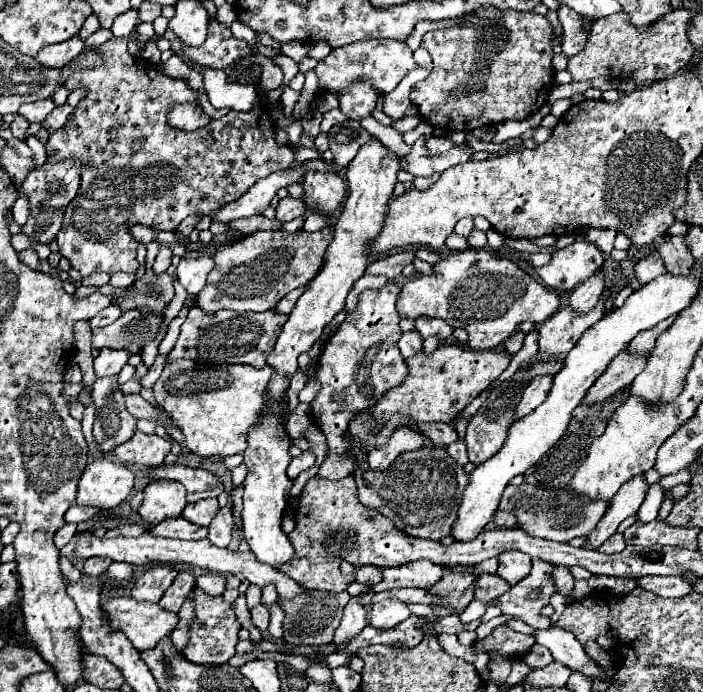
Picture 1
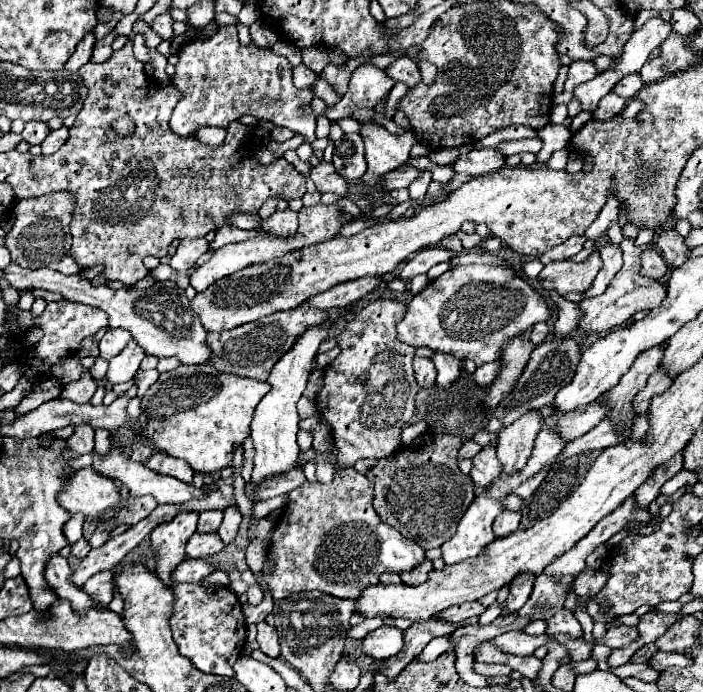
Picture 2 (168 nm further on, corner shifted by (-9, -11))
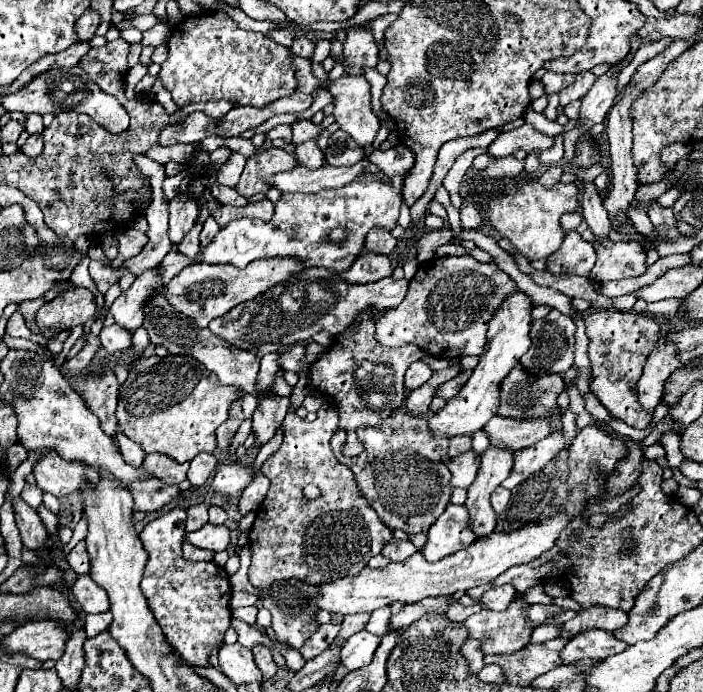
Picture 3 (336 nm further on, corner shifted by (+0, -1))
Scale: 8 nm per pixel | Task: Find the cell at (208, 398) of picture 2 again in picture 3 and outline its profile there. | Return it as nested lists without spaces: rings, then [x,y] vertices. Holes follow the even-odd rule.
[[[151,355],[135,363],[135,371],[129,373],[127,381],[119,389],[119,405],[117,405],[117,421],[121,431],[135,443],[143,447],[145,453],[165,453],[173,457],[177,463],[191,461],[197,453],[213,453],[217,447],[217,427],[229,419],[231,405],[241,397],[241,389],[227,387],[217,381],[215,373],[209,373],[205,365],[187,355],[167,355],[157,357]]]

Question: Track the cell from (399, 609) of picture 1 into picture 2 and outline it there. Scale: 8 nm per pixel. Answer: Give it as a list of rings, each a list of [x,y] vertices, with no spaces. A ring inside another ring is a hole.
[[[384,625],[376,631],[372,631],[362,641],[362,653],[374,661],[390,659],[402,649],[402,631],[390,625]]]

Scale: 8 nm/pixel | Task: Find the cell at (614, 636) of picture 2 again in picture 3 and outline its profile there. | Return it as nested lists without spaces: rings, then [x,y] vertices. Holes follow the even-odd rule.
[[[609,607],[583,609],[583,611],[579,611],[579,615],[575,619],[571,619],[563,625],[559,637],[573,639],[573,637],[577,637],[577,633],[583,633],[585,629],[603,629],[607,633],[613,633],[613,631],[625,627],[627,621],[629,621],[627,613],[621,613],[617,609],[609,609]]]

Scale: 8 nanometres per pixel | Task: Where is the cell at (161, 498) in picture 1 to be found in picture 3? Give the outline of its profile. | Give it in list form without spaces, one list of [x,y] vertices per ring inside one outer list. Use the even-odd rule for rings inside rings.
[[[173,507],[143,527],[139,539],[149,553],[149,561],[141,589],[149,601],[149,609],[179,657],[193,667],[211,667],[211,653],[217,645],[223,645],[225,631],[231,627],[231,585],[227,583],[229,577],[225,569],[217,567],[213,561],[185,561],[181,553],[183,537],[183,507]]]

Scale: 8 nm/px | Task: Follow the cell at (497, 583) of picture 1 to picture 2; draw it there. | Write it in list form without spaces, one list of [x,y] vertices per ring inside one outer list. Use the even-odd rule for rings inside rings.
[[[470,601],[470,603],[462,603],[462,605],[454,605],[448,607],[446,611],[440,611],[436,615],[436,619],[448,621],[448,623],[460,623],[464,619],[470,619],[474,615],[480,615],[484,611],[484,605],[480,605],[478,601]]]

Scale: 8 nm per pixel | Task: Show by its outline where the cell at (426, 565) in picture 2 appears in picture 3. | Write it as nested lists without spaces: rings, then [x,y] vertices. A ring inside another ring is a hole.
[[[393,539],[391,543],[385,545],[383,549],[383,557],[387,557],[389,561],[409,561],[409,557],[417,553],[417,547],[411,543],[411,541],[399,541],[399,539]]]

